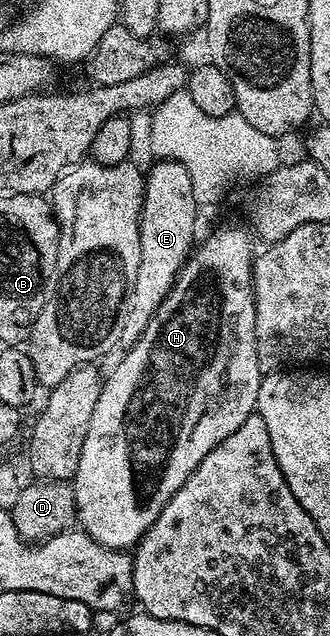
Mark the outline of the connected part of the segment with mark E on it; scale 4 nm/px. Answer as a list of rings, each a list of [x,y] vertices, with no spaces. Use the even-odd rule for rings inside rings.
[[[163,159],[154,164],[153,168],[148,168],[145,177],[145,200],[139,225],[141,260],[127,305],[127,321],[123,325],[120,342],[120,346],[125,349],[135,346],[161,302],[173,290],[173,280],[182,265],[192,256],[195,240],[198,238],[199,204],[187,169],[183,169],[183,165],[179,165],[174,159]]]

